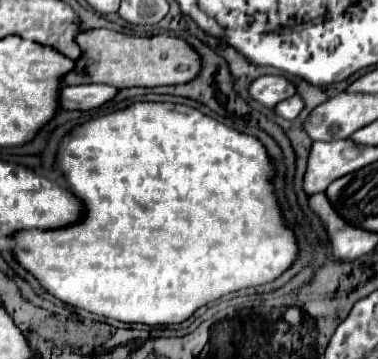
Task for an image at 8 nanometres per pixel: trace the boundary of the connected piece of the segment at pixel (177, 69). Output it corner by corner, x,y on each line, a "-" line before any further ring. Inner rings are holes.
84,30
74,38
82,48
82,58
76,66
66,72
62,84
110,84
114,88
132,86
164,86
164,84
184,84
190,82
200,68
198,54
180,38
172,34
156,34
150,38
126,36
114,30

